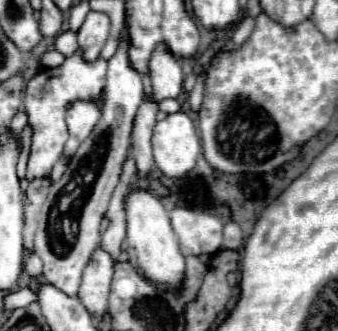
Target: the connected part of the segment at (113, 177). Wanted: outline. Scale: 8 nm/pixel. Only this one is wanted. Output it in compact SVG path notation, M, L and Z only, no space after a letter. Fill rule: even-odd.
M124 25L124 29L120 31L118 49L108 61L108 79L104 87L106 101L102 107L102 117L90 137L86 137L80 143L78 151L72 155L62 179L50 187L34 235L34 253L44 263L44 279L64 291L68 297L78 295L82 271L90 261L90 253L100 245L100 221L106 215L110 197L120 181L130 151L132 123L136 117L136 109L144 97L142 75L132 67L128 49L130 33Z

